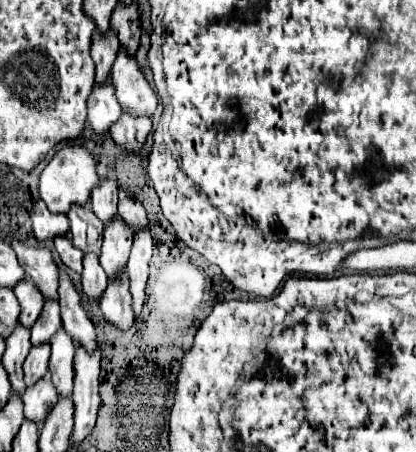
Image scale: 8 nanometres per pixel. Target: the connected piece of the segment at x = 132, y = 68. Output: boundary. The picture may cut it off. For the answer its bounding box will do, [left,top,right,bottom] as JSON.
[111,47,157,115]

